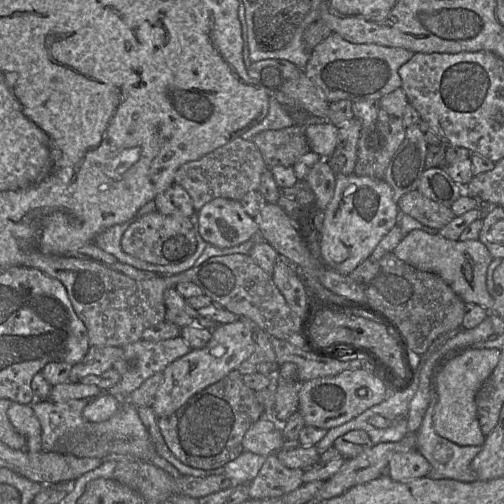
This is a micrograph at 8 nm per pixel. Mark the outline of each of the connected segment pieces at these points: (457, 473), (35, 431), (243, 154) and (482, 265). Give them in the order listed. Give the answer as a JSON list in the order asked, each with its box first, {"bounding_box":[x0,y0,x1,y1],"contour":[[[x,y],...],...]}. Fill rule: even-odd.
[{"bounding_box":[416,389,480,482],"contour":[[[431,389],[431,401],[422,424],[416,432],[416,449],[431,464],[427,477],[453,479],[461,482],[477,481],[471,462],[479,454],[480,446],[460,446],[437,434],[433,424],[434,409],[438,401],[437,389]]]},{"bounding_box":[7,402,42,453],"contour":[[[13,402],[8,408],[7,415],[17,432],[25,438],[25,450],[29,453],[41,452],[42,429],[31,406]]]},{"bounding_box":[175,137,267,211],"contour":[[[238,137],[201,158],[180,166],[175,174],[175,183],[187,191],[194,209],[199,211],[214,198],[239,201],[247,192],[257,190],[261,174],[266,168],[267,165],[254,142]]]},{"bounding_box":[393,229,494,313],"contour":[[[415,229],[403,236],[393,253],[419,270],[439,275],[465,303],[475,303],[489,313],[492,311],[494,299],[487,290],[486,277],[493,257],[479,239],[450,240],[438,234]]]}]

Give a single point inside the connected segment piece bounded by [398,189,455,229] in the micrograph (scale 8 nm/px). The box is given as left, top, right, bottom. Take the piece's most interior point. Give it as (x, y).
(435, 215)

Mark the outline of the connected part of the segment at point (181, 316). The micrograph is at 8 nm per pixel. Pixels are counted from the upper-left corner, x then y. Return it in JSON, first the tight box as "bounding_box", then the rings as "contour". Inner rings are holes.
{"bounding_box":[164,288,218,330],"contour":[[[176,288],[167,289],[164,292],[164,302],[166,307],[165,320],[178,327],[192,326],[195,328],[205,328],[213,330],[218,323],[201,316],[198,311],[192,308],[186,299],[178,293]]]}

